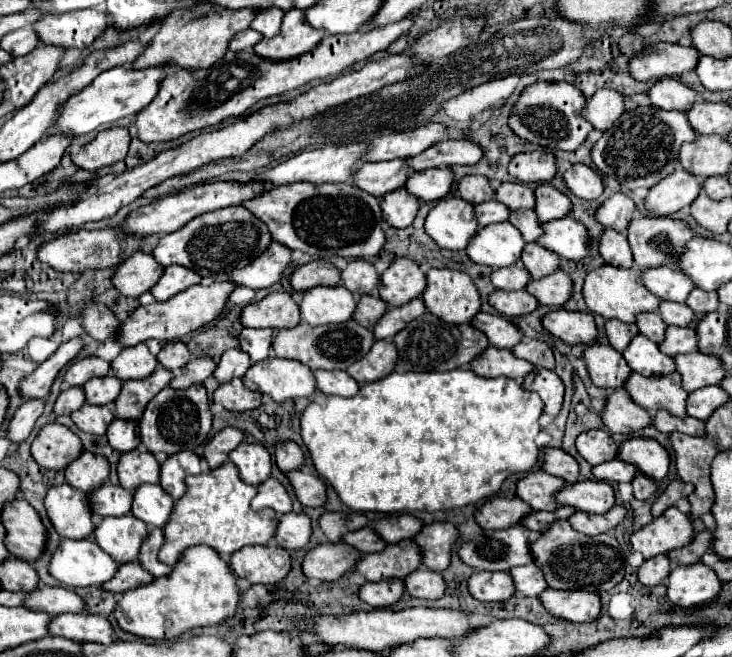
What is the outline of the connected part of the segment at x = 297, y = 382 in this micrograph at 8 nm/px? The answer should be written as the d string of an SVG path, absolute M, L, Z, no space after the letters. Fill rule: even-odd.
M279 357L251 365L243 381L251 391L261 391L273 397L277 403L309 397L315 391L313 371L307 365Z

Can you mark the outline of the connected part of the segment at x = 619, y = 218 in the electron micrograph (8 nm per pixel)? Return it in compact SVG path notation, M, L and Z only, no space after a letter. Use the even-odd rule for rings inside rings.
M615 193L611 199L607 199L599 211L597 211L597 221L607 227L607 229L615 229L625 233L629 227L629 221L635 215L635 203L631 197L627 197L625 193Z

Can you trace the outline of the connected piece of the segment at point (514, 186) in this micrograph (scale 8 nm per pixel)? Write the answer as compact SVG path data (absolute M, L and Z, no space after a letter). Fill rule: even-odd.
M501 183L495 193L497 201L505 203L509 209L535 209L533 189L525 183Z

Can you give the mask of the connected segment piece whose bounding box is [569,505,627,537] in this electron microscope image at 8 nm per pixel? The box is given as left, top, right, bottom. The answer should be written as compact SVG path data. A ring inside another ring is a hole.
M615 505L611 511L607 511L605 515L595 515L595 513L585 513L585 511L577 511L569 517L569 523L573 525L573 529L577 529L579 533L585 535L599 535L599 533L607 533L611 529L615 529L623 519L627 517L627 509L623 505Z

